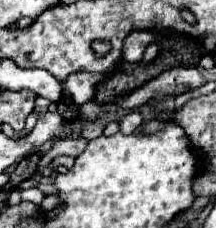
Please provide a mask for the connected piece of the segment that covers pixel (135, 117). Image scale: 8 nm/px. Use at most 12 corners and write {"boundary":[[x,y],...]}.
{"boundary":[[129,111],[119,119],[123,135],[131,135],[143,117],[139,111]]}

